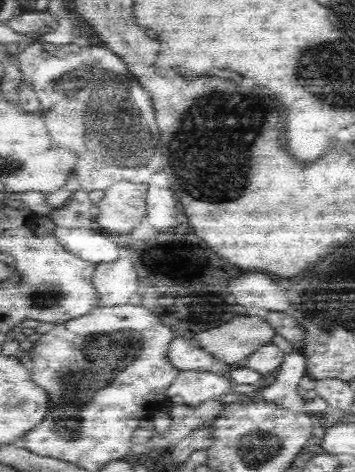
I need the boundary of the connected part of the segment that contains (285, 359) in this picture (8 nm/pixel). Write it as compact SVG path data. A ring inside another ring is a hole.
M292 349L283 352L278 372L278 378L270 386L262 387L261 392L264 394L256 396L254 400L276 401L282 408L300 410L306 414L320 414L328 408L322 397L317 397L316 402L314 400L310 400L310 402L302 400L299 384L302 377L305 376L305 360L300 350Z

